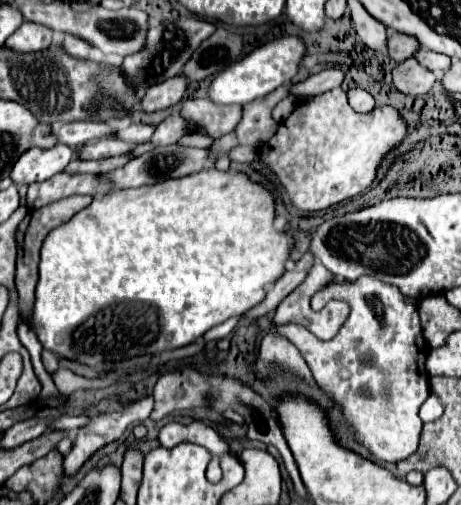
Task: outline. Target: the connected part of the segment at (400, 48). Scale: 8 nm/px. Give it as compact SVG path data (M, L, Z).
M396 32L388 38L388 50L390 50L390 58L394 58L396 62L404 62L406 58L414 56L416 50L420 50L420 42L412 36Z

